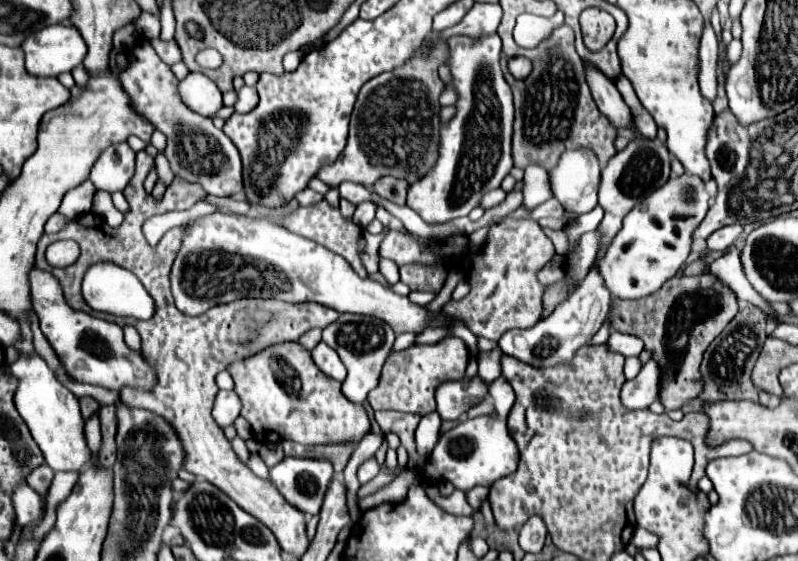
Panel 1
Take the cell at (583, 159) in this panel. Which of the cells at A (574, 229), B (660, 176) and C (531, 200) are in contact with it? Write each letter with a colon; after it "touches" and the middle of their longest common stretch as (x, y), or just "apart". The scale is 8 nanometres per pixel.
A: touches (588, 211)
B: touches (599, 185)
C: touches (549, 185)

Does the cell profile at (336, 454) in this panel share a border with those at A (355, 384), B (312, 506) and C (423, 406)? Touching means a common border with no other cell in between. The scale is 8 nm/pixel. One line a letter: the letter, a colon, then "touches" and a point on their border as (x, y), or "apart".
A: apart
B: touches (326, 460)
C: apart

